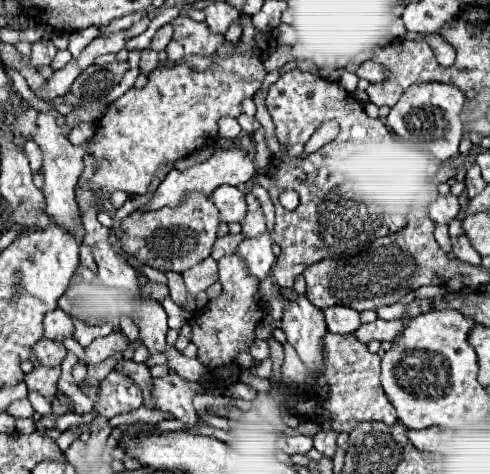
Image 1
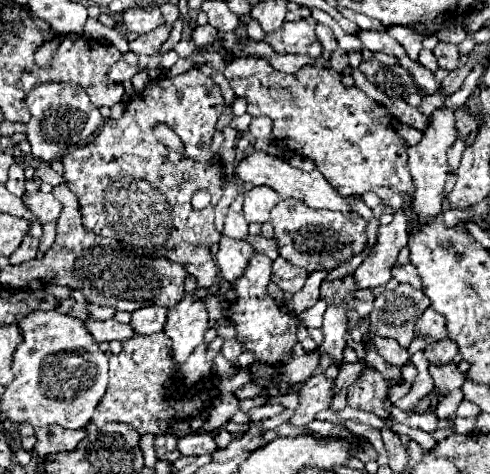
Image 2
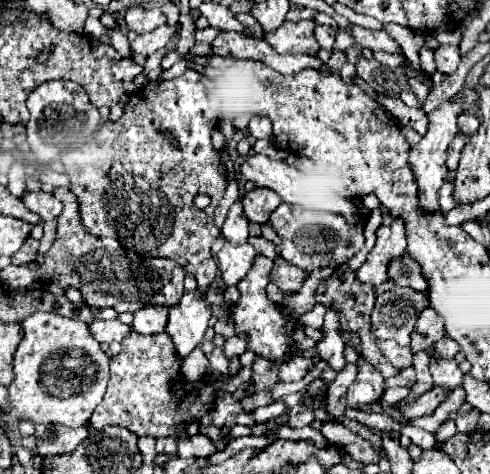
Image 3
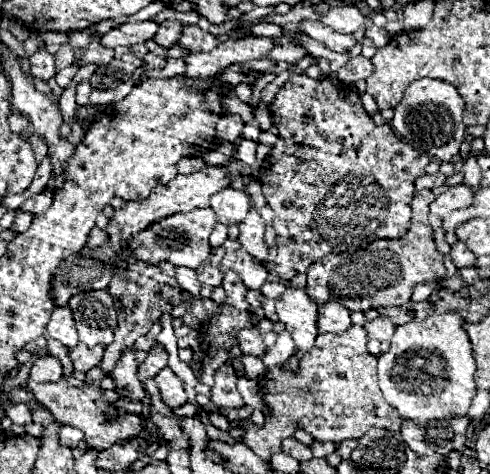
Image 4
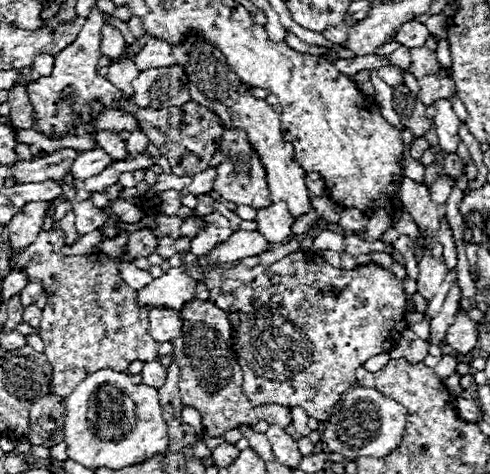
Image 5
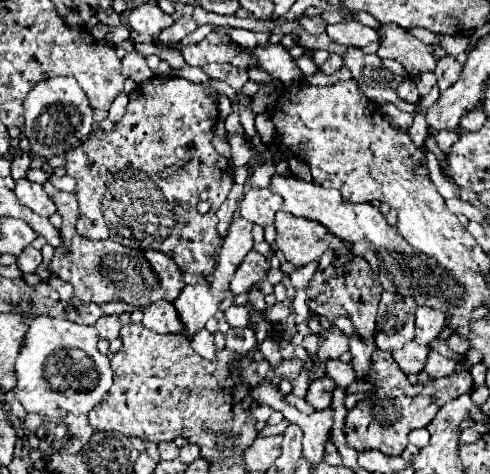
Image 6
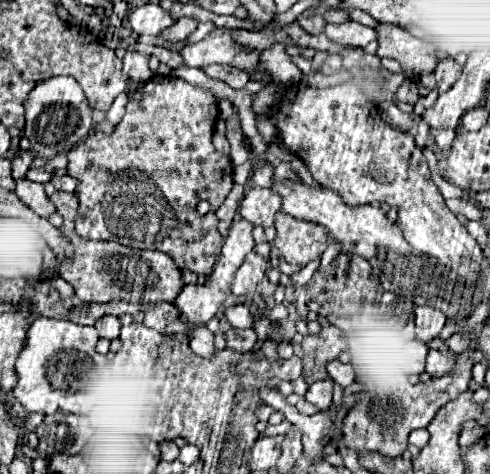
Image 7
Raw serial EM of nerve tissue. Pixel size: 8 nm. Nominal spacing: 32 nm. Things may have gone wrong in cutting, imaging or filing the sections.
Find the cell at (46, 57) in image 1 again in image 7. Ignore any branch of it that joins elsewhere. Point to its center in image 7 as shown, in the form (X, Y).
(448, 72)

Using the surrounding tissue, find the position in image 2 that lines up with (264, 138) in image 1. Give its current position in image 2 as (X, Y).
(225, 138)

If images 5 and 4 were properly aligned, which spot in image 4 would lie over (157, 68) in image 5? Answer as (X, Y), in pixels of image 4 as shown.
(75, 323)

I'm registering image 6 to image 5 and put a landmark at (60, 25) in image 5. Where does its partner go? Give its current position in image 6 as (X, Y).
(458, 420)

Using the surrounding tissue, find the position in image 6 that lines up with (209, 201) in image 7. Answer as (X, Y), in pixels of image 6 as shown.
(209, 201)

